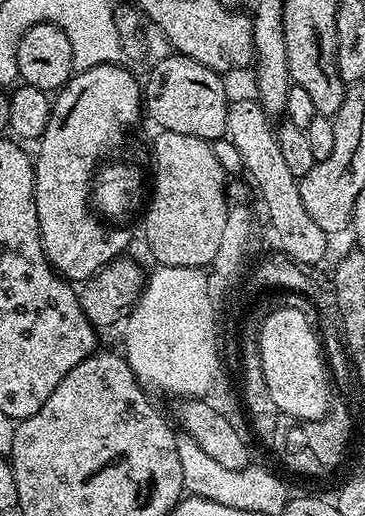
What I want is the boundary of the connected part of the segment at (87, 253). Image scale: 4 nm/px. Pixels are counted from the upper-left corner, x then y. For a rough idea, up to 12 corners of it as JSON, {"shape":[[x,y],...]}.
{"shape":[[124,66],[75,72],[36,145],[34,198],[54,272],[87,281],[130,233],[86,217],[94,157],[144,113]]}

